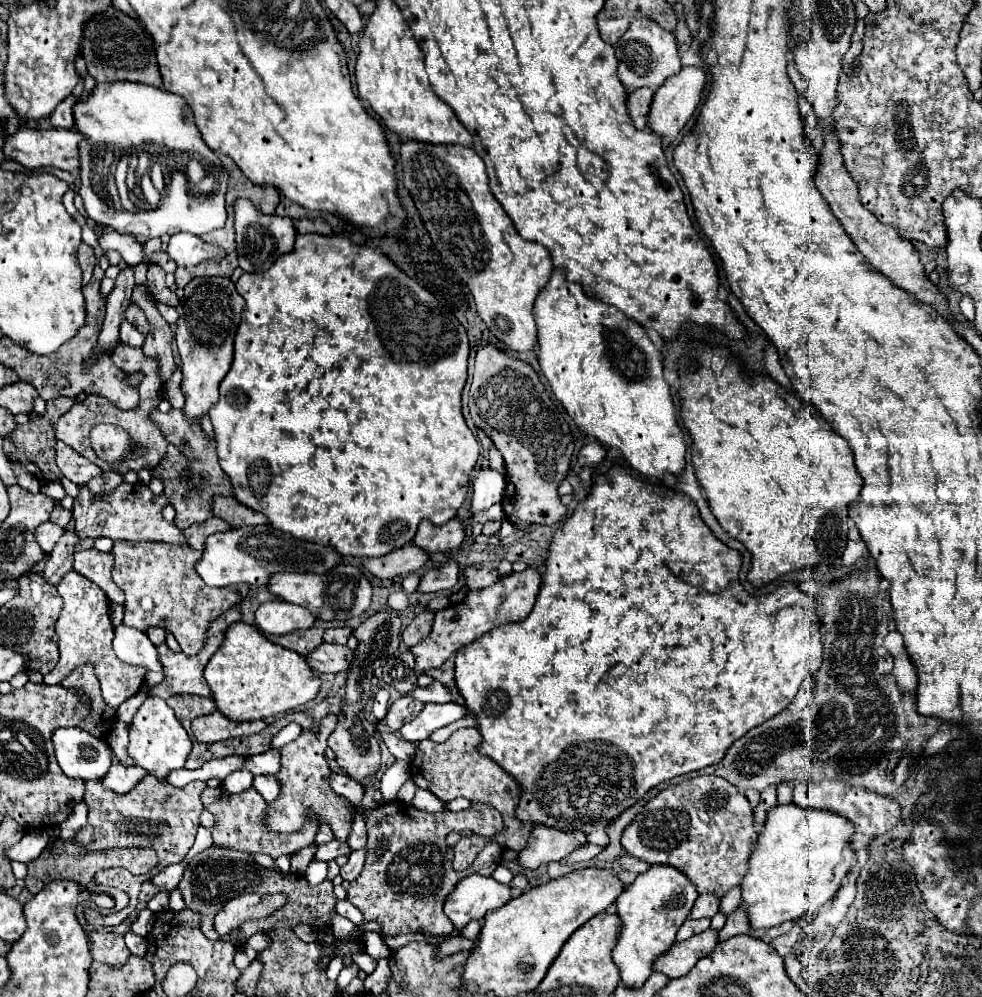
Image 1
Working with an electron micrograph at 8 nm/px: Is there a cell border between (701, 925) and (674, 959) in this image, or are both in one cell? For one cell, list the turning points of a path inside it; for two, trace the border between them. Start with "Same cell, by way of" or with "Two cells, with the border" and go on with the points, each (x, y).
Two cells, with the border (677, 942), (688, 940), (690, 939), (690, 937), (693, 937), (698, 933), (702, 933), (702, 931), (706, 931), (706, 929), (710, 928)

